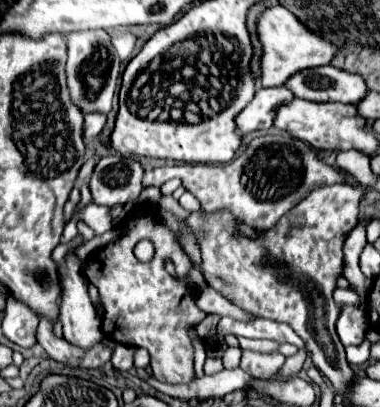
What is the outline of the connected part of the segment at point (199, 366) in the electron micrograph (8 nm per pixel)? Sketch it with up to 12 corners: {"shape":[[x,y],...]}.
{"shape":[[195,329],[189,335],[195,349],[196,379],[203,376],[207,355]]}

